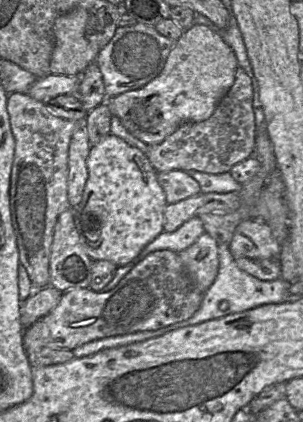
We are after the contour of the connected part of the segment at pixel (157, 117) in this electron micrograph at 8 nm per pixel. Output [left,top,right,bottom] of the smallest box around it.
[105,24,238,146]

